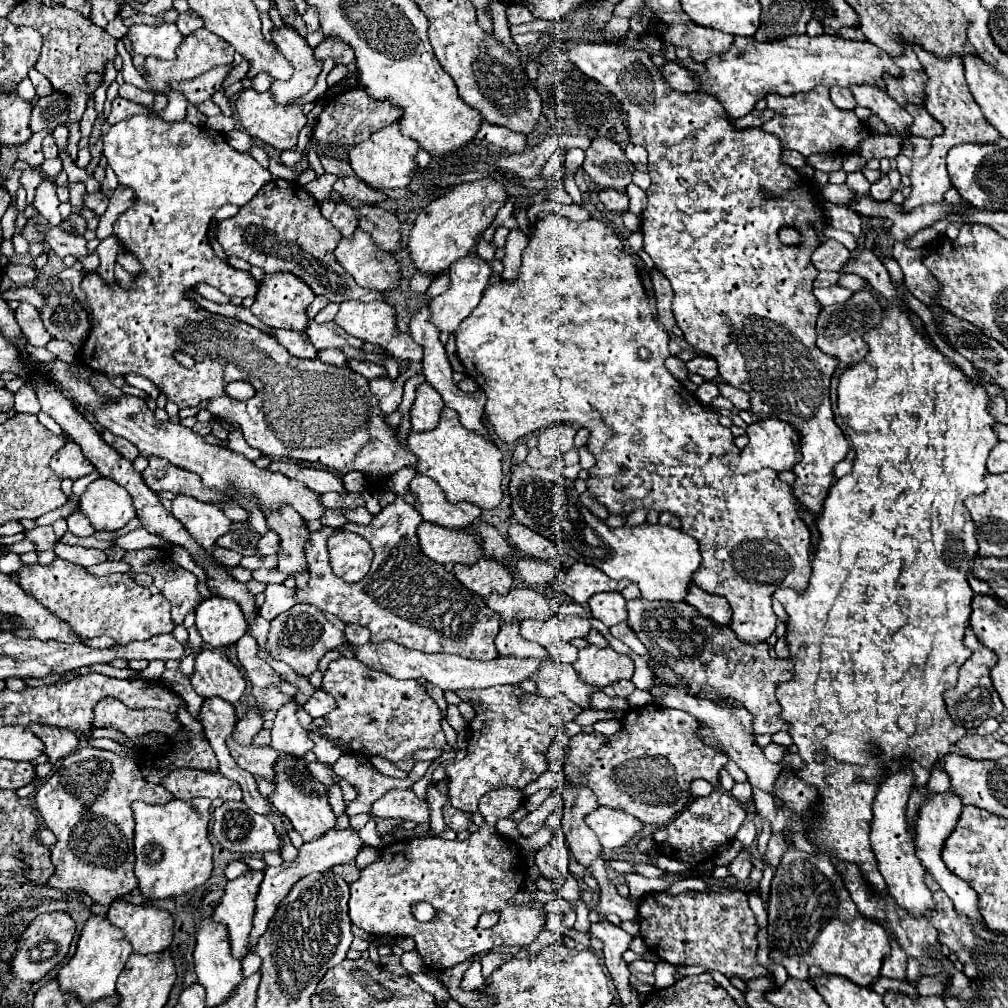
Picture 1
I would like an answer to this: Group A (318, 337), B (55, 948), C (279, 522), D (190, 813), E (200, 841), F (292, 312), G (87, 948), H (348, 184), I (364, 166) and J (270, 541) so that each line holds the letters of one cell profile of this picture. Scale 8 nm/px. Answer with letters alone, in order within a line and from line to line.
A
B
C
D E
F
G
H
I
J

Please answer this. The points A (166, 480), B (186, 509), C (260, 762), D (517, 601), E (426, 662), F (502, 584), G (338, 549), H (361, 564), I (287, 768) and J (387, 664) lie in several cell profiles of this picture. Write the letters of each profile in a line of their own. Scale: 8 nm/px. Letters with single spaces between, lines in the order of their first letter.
A
B
C
D
E J
F
G H
I

